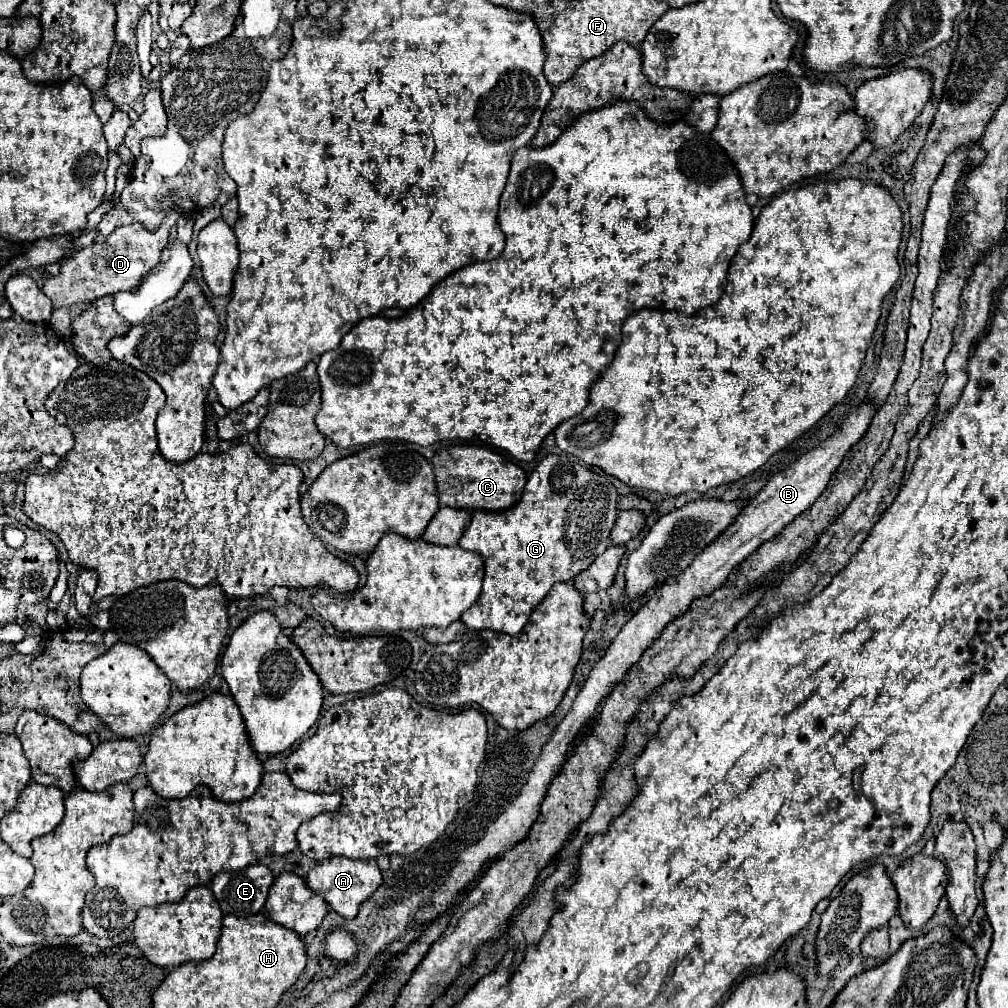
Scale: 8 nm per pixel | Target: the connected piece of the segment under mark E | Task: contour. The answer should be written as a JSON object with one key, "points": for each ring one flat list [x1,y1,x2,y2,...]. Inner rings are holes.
{"points":[[256,863,240,871,218,873,210,889,224,913,256,915,264,909,272,881,272,871,266,865]]}

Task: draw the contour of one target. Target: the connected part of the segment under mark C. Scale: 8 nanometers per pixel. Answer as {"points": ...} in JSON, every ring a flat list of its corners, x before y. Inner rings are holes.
{"points":[[454,443,442,447,434,459,434,475,438,485,440,505,460,507,460,509,486,509,502,511,520,501,520,495,526,485,526,473,522,467,512,463,508,457,478,445]]}

